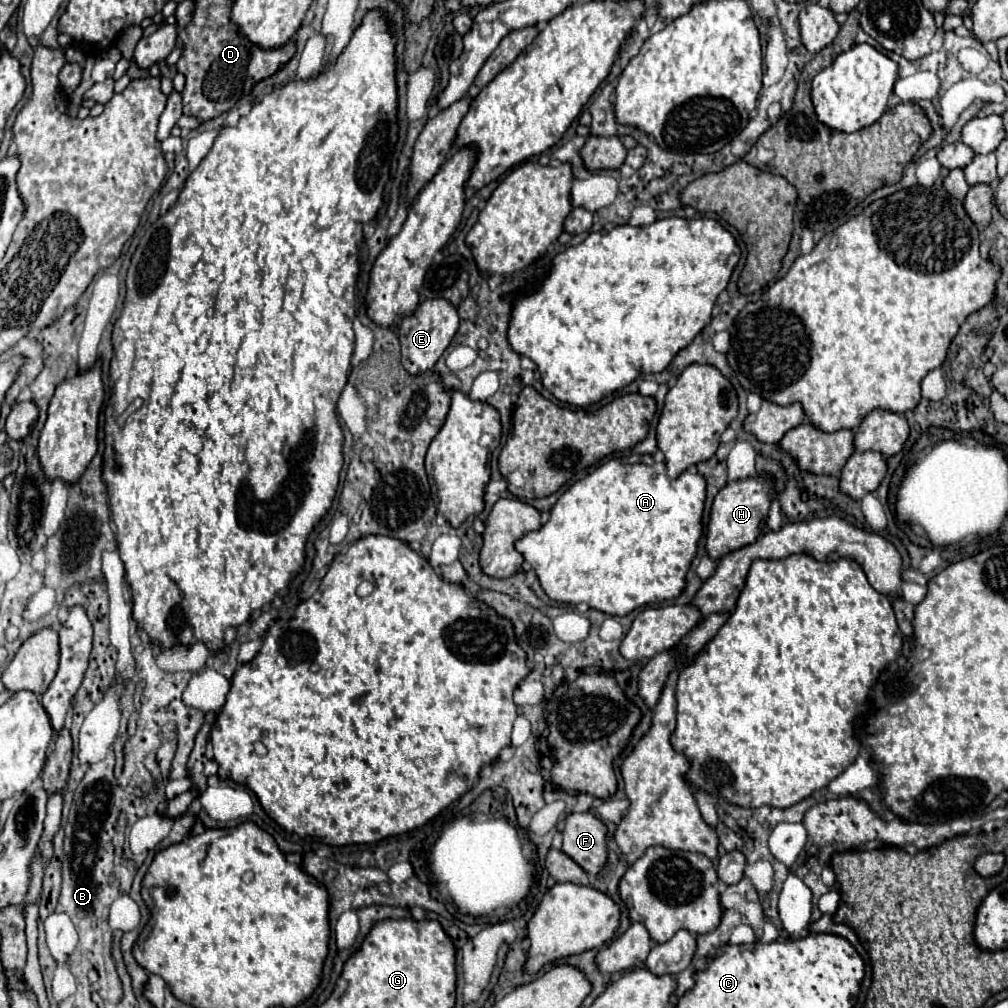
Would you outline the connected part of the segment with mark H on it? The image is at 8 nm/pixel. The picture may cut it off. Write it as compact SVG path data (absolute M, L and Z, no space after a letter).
M762 476L730 482L726 484L726 488L722 488L722 492L718 492L710 510L710 522L706 532L706 554L712 560L718 560L746 544L752 544L762 534L762 530L766 528L766 514L772 502L768 492L770 484Z

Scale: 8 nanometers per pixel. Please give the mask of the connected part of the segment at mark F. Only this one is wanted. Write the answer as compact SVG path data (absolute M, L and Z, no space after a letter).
M590 812L568 814L562 830L562 852L568 854L588 874L598 874L606 864L606 826Z

